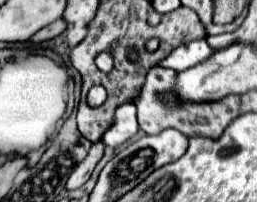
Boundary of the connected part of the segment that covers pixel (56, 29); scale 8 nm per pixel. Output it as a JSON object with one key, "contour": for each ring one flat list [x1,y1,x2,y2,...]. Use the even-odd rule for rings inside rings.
{"contour":[[57,20,45,28,41,28,37,34,33,34,33,38,29,38,29,42,45,42,45,40,51,40,55,36,59,36,61,32,65,30,65,20]]}

